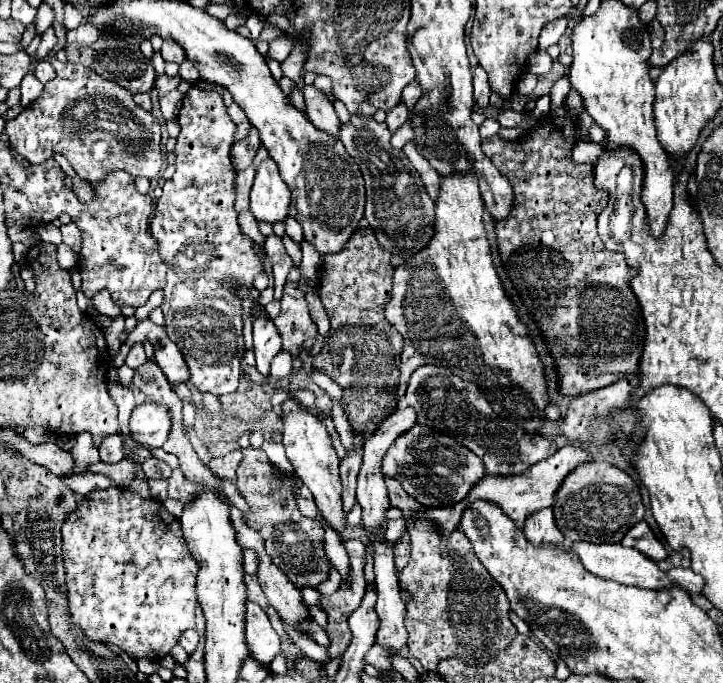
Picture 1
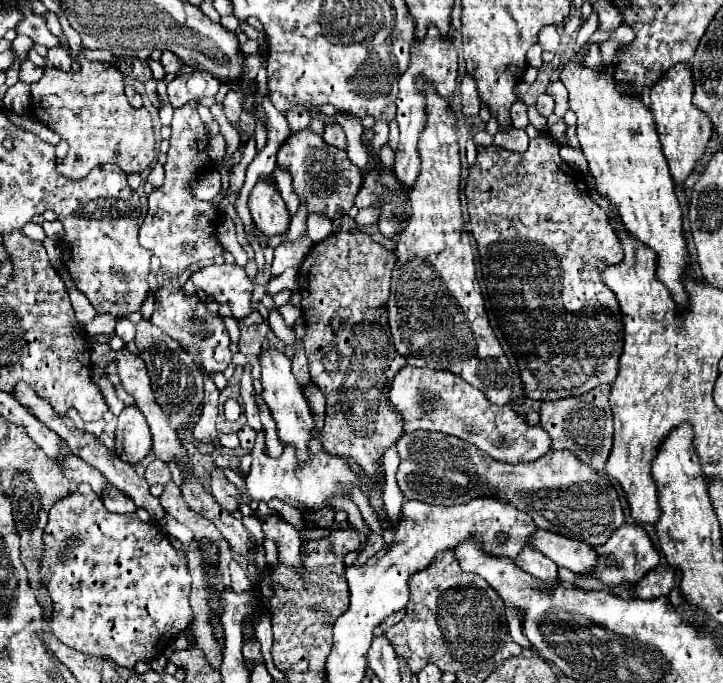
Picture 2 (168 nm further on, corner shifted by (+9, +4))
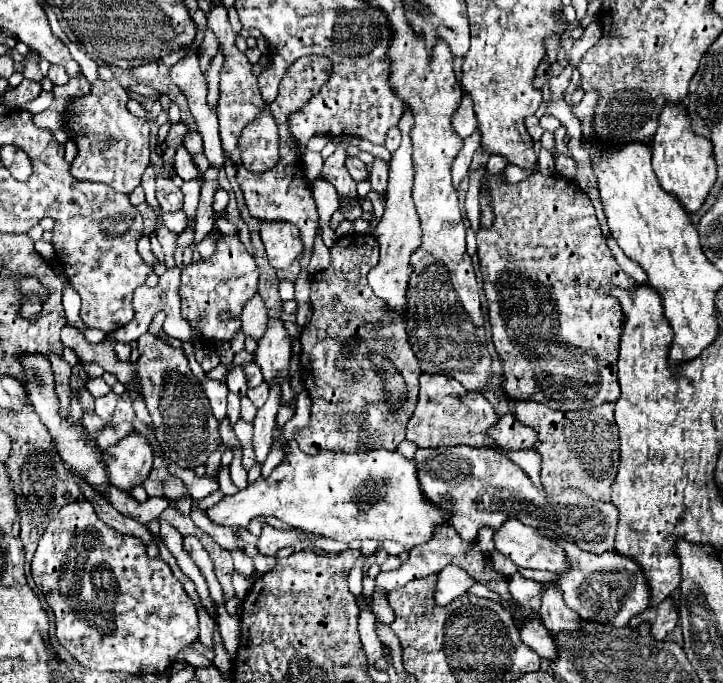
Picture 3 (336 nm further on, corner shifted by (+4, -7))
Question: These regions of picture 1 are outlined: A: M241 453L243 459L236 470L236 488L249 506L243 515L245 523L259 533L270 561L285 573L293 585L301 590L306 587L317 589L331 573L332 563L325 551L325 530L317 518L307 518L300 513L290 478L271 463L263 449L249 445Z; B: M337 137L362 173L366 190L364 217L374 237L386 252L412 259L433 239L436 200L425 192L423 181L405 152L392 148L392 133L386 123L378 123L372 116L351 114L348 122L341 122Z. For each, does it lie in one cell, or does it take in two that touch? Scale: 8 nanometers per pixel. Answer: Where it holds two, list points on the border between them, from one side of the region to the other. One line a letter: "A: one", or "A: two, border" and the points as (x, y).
A: one
B: one

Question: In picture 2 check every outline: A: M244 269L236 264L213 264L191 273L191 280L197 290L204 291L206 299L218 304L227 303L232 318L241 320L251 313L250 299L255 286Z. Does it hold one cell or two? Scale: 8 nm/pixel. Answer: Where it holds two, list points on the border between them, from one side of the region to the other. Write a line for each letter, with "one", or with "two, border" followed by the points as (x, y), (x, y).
A: one

